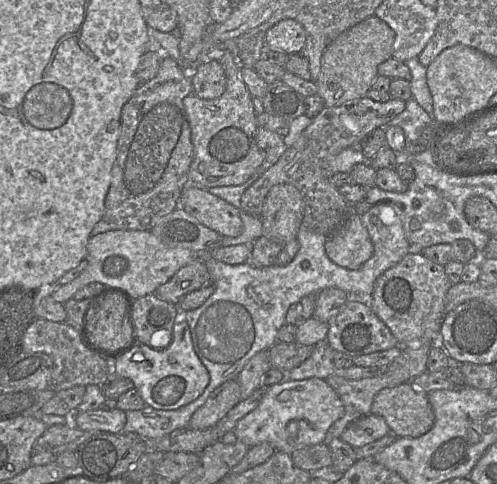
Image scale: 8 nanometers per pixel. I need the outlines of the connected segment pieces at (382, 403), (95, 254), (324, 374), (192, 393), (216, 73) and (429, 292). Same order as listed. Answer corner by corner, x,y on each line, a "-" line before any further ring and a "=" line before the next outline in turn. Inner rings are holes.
409,382
378,392
371,413
384,418
391,433
397,438
420,437
435,424
435,415
427,393
=
112,230
89,239
87,247
87,268
79,277
66,285
50,288
52,298
64,304
75,293
91,283
102,283
106,287
126,290
134,299
153,294
158,287
168,282
174,274
194,259
197,254
183,248
173,248
164,244
151,231
=
323,342
314,347
313,353
298,367
285,373
286,379
303,380
309,378
327,379
336,373
337,369
333,363
335,350
=
181,312
179,319
174,324
172,333
172,341
165,350
155,350
138,341
132,350
112,363
112,371
121,377
130,379
145,403
157,410
175,410
193,402
204,392
210,381
207,368
194,350
189,325
181,316
=
217,60
200,64
189,76
193,93
203,100
219,98
226,90
225,71
=
421,253
408,254
377,278
370,300
373,312
389,328
402,347
438,344
446,316
445,297
452,286
444,266

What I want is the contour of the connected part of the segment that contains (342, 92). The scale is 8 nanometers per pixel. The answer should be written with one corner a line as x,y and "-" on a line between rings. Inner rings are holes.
375,15
342,32
323,52
320,77
315,82
325,106
340,106
365,97
378,76
379,64
392,57
394,39
394,31

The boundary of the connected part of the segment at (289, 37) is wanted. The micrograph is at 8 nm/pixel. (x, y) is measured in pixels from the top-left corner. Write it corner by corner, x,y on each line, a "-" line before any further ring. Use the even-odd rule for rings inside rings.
294,19
281,20
267,31
265,43
267,47
281,50
287,55
304,52
306,31

